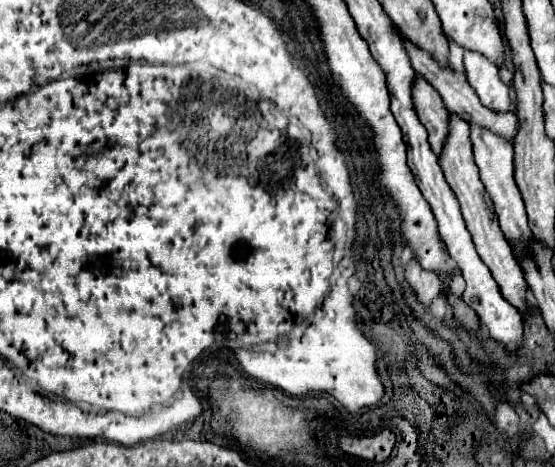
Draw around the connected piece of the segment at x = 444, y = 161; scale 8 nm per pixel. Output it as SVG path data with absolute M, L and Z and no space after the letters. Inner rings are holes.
M450 112L448 122L452 122L452 130L448 130L448 142L444 144L444 154L438 156L440 168L444 172L446 182L450 184L450 188L454 190L460 208L462 208L462 216L466 220L466 226L472 234L472 240L476 244L478 256L482 258L482 262L488 266L488 270L492 272L494 280L500 286L502 296L514 306L518 308L518 312L524 316L528 314L530 306L528 306L528 282L524 282L524 270L520 270L518 260L514 260L512 248L506 242L500 226L498 226L498 218L494 214L494 206L492 200L488 196L488 192L484 190L480 178L478 178L478 166L474 162L474 154L472 154L472 142L470 142L470 126L468 122L464 122L458 114Z

